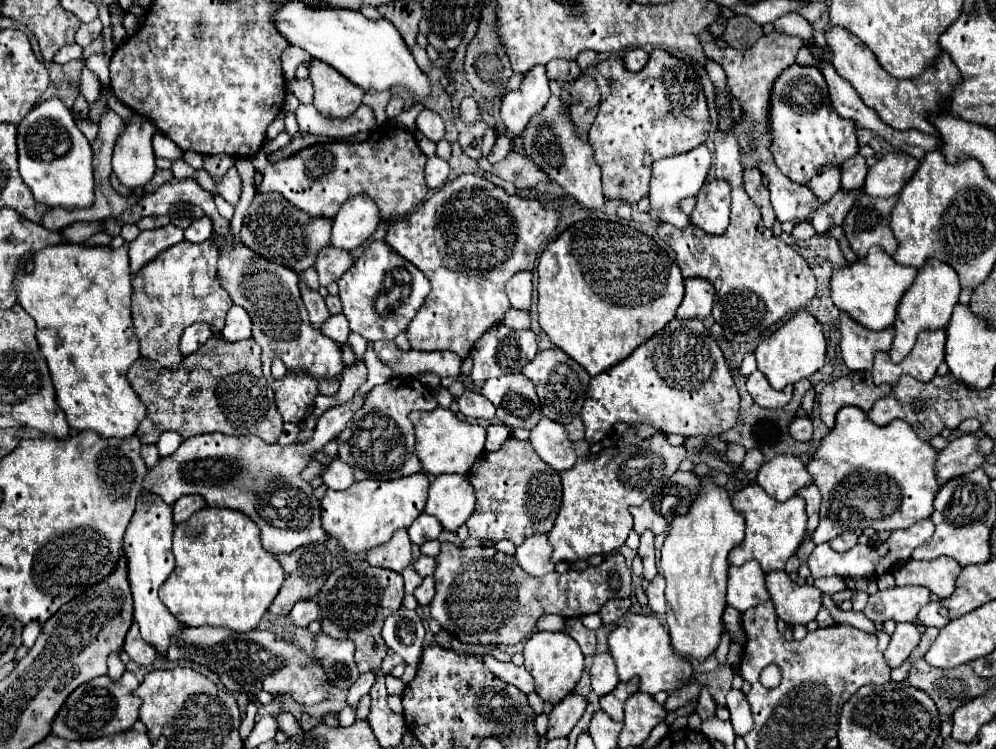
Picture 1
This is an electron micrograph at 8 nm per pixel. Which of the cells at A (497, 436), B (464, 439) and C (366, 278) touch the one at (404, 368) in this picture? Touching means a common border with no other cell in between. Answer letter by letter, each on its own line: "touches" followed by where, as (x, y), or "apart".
A: apart
B: apart
C: touches (384, 339)

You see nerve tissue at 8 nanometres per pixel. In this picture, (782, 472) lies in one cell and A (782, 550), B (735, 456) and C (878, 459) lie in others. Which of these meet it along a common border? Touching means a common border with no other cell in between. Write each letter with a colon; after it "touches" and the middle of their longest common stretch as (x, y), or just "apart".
A: touches (772, 496)
B: apart
C: touches (810, 474)

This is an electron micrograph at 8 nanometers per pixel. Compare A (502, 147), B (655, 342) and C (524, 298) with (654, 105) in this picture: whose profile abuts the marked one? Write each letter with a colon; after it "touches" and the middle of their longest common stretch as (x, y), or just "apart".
A: apart
B: apart
C: apart

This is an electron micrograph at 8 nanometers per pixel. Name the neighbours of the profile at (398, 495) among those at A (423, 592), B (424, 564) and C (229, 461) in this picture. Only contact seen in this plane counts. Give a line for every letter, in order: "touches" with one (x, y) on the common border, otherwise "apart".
A: apart
B: apart
C: touches (321, 520)

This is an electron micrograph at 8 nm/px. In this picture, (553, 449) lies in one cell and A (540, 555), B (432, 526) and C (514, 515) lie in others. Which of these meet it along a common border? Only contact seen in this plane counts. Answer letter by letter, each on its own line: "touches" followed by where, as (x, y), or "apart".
A: apart
B: apart
C: touches (542, 458)

